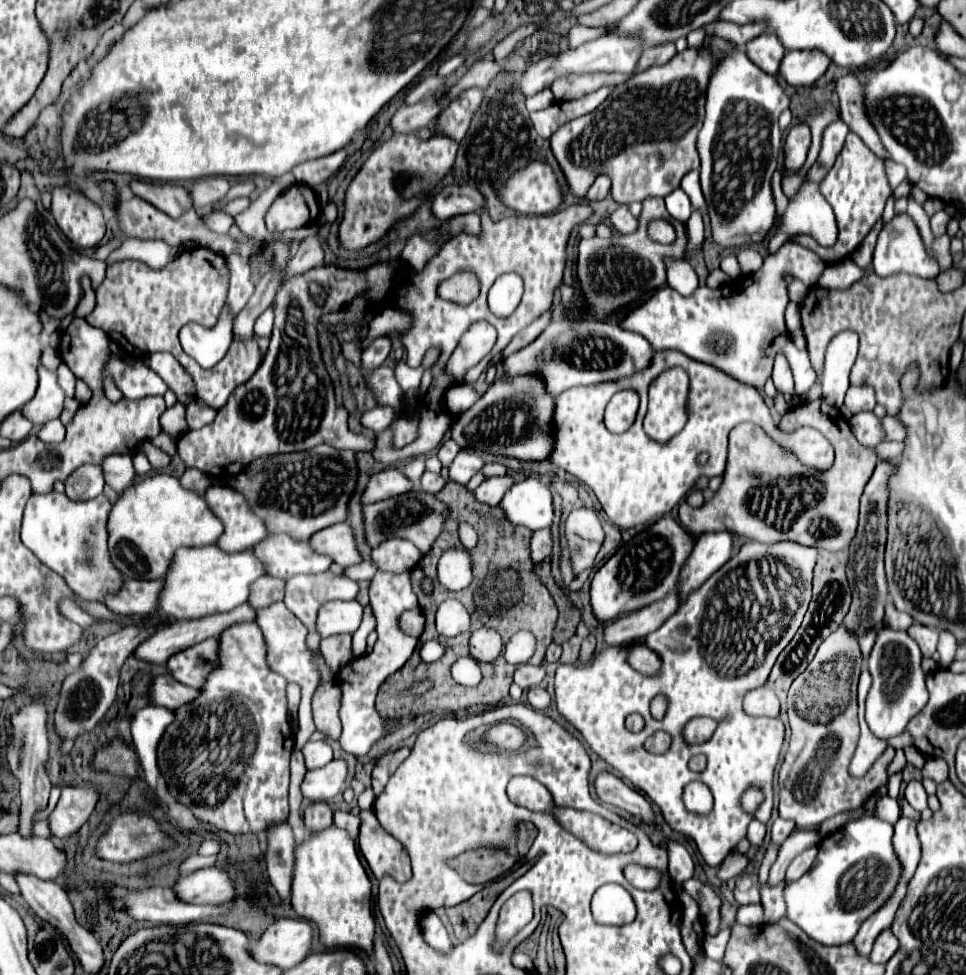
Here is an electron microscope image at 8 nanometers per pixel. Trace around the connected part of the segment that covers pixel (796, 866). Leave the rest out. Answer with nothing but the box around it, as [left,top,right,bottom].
[786,847,818,881]

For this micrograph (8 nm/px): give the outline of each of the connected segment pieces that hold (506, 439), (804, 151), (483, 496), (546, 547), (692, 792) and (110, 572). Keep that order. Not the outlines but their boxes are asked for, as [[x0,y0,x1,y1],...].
[[450,377,554,461],[784,125,810,169],[474,475,514,507],[530,529,552,563],[684,781,712,813],[22,493,122,601]]

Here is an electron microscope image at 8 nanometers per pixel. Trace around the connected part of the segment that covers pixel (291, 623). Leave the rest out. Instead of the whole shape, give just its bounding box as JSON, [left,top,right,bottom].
[256,601,318,750]

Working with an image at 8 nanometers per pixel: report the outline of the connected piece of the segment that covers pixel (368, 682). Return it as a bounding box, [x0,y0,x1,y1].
[336,571,418,755]

